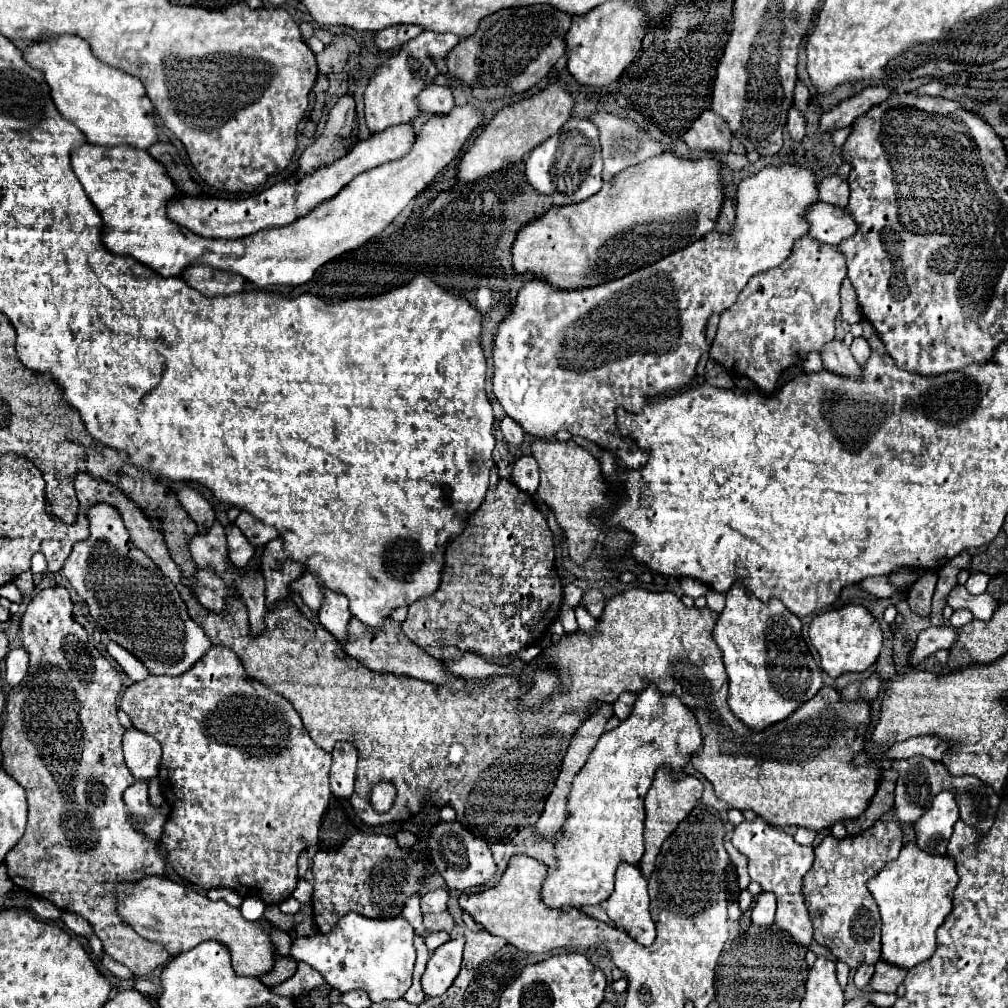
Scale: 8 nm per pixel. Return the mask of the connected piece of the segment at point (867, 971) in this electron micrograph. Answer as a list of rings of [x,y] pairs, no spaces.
[[[863,965],[863,967],[859,967],[857,973],[855,973],[855,977],[853,977],[855,985],[857,985],[857,987],[865,987],[865,985],[869,983],[873,971],[875,971],[875,967],[871,967],[871,965]]]

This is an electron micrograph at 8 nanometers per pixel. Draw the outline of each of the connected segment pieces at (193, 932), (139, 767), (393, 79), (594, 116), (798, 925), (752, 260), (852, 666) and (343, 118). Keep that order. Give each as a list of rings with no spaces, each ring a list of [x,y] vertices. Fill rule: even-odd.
[[[143,877],[139,883],[121,883],[117,911],[141,937],[161,943],[169,955],[189,951],[203,941],[219,941],[229,947],[237,975],[259,977],[261,973],[269,973],[269,969],[273,969],[273,925],[267,919],[245,921],[241,911],[231,907],[227,901],[211,901],[207,895],[201,895],[171,879]]]
[[[127,729],[123,735],[123,753],[125,763],[135,779],[157,777],[161,761],[161,745],[153,737],[137,729]]]
[[[423,31],[419,37],[405,43],[399,51],[399,55],[391,57],[387,63],[383,63],[371,77],[367,89],[365,89],[365,121],[369,133],[385,131],[391,125],[411,123],[421,115],[417,97],[425,85],[431,85],[439,71],[435,69],[435,63],[431,57],[435,55],[447,55],[461,37],[453,33],[435,33],[435,31]]]
[[[607,111],[591,113],[589,121],[599,129],[599,139],[601,139],[601,149],[603,149],[603,173],[601,173],[603,181],[611,181],[613,175],[619,173],[621,169],[639,165],[645,159],[649,159],[653,155],[659,155],[663,151],[661,143],[651,139],[645,131],[641,131],[637,123],[629,123],[629,121],[625,121],[625,119],[617,117],[617,115],[607,113]]]
[[[755,817],[753,821],[743,821],[741,825],[737,825],[731,841],[743,855],[747,855],[751,879],[757,881],[763,891],[771,891],[777,895],[775,925],[791,933],[803,949],[809,949],[809,945],[813,943],[813,923],[803,895],[803,877],[813,865],[813,847],[795,843],[793,835],[787,835],[781,829],[769,825],[763,817]]]
[[[781,165],[781,167],[763,167],[759,173],[747,177],[741,181],[739,185],[739,191],[737,191],[737,205],[735,205],[735,211],[737,211],[737,219],[735,219],[735,225],[733,225],[733,233],[731,235],[719,235],[717,231],[711,231],[707,233],[703,239],[695,241],[693,245],[689,245],[687,249],[679,249],[667,257],[663,257],[659,263],[651,265],[651,267],[643,267],[627,277],[621,277],[621,279],[615,279],[615,281],[609,281],[605,285],[597,285],[597,287],[589,287],[589,289],[579,289],[579,291],[559,291],[559,289],[553,289],[551,285],[545,285],[543,281],[529,281],[521,287],[515,299],[515,307],[513,311],[499,323],[497,327],[497,333],[495,333],[495,341],[493,341],[493,393],[497,397],[497,401],[503,405],[503,409],[507,411],[509,417],[513,417],[523,429],[527,435],[531,437],[539,437],[539,439],[549,439],[553,437],[557,431],[561,429],[567,429],[571,431],[573,435],[579,435],[599,447],[605,447],[605,449],[613,449],[613,453],[629,467],[637,469],[641,465],[647,463],[649,457],[645,457],[647,453],[637,449],[631,441],[627,441],[625,437],[621,437],[619,433],[615,433],[613,425],[615,425],[615,407],[625,407],[627,411],[631,413],[641,413],[643,405],[657,397],[657,395],[663,395],[663,393],[669,393],[669,391],[677,391],[677,389],[683,389],[685,385],[691,383],[693,375],[695,375],[695,367],[701,359],[701,355],[709,349],[709,343],[707,343],[707,337],[705,337],[705,327],[707,327],[707,319],[713,315],[713,313],[723,313],[725,309],[729,309],[735,301],[737,301],[737,295],[743,291],[743,287],[747,285],[747,281],[765,271],[765,269],[773,269],[777,265],[781,265],[797,239],[805,237],[809,233],[809,225],[805,221],[805,213],[809,211],[809,205],[815,205],[819,203],[819,183],[817,183],[817,175],[813,169],[809,167],[803,167],[803,165]],[[631,299],[645,299],[647,303],[653,303],[655,307],[631,307]]]
[[[845,605],[841,609],[831,609],[815,615],[809,625],[809,639],[817,649],[821,665],[829,677],[867,671],[883,649],[881,627],[863,605]]]
[[[343,95],[331,109],[321,137],[317,137],[317,141],[309,145],[299,157],[297,175],[311,173],[313,169],[317,169],[317,165],[331,163],[343,157],[351,147],[353,123],[355,123],[355,97]]]

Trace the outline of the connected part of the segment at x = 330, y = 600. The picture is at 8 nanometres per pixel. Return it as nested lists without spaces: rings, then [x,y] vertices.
[[[321,585],[321,589],[323,589],[323,601],[321,601],[321,609],[319,609],[319,621],[337,639],[345,639],[347,623],[351,619],[349,601],[343,593],[335,593],[323,585]]]

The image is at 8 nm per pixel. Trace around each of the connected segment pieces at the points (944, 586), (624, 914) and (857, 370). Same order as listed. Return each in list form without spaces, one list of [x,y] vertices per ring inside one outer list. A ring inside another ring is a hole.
[[[967,551],[957,555],[953,561],[949,561],[939,571],[939,581],[933,595],[933,613],[931,613],[931,625],[935,627],[949,627],[949,619],[943,617],[943,607],[947,605],[946,596],[957,585],[957,575],[961,569],[971,566],[971,557]]]
[[[621,863],[617,869],[617,881],[615,881],[615,891],[613,895],[605,901],[607,915],[609,919],[625,931],[633,941],[649,947],[655,941],[655,923],[651,921],[649,915],[649,895],[647,895],[647,879],[643,877],[641,869],[637,865]]]
[[[835,339],[833,343],[829,341],[829,345],[823,347],[821,357],[823,357],[823,365],[833,373],[847,375],[847,377],[861,375],[861,365],[857,365],[855,357],[851,355],[851,349],[839,339]]]

